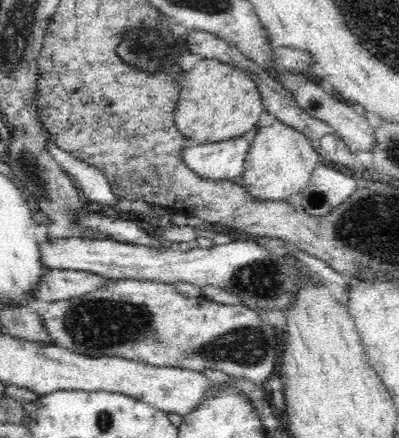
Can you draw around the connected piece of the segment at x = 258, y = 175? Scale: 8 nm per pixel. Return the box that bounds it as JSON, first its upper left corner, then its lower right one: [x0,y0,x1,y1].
[240,118,321,199]

